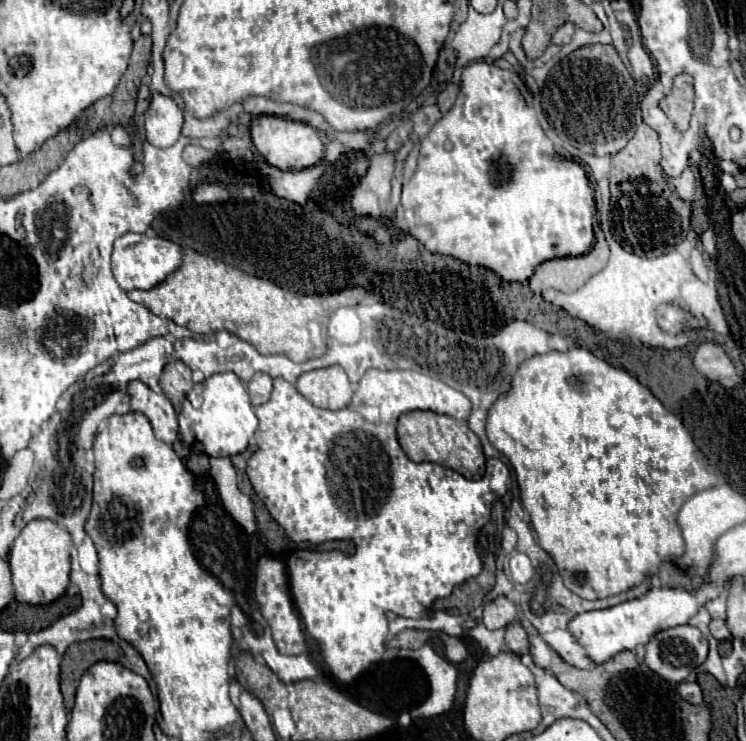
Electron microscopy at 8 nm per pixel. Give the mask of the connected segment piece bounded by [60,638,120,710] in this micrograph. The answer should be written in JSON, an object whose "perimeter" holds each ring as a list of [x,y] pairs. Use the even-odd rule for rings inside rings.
{"perimeter":[[[96,638],[96,640],[86,640],[86,642],[76,642],[72,644],[64,658],[62,658],[62,676],[60,676],[60,688],[64,694],[64,704],[70,710],[74,704],[74,694],[80,682],[80,676],[96,662],[100,660],[110,660],[118,662],[120,660],[120,648],[106,638]]]}

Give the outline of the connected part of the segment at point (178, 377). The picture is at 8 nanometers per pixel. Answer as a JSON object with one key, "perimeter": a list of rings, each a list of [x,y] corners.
{"perimeter":[[[182,360],[168,362],[168,366],[164,368],[164,374],[160,376],[160,386],[162,386],[164,394],[170,398],[170,402],[174,404],[174,410],[180,412],[180,406],[182,406],[186,394],[194,386],[194,382],[190,378],[190,368]]]}

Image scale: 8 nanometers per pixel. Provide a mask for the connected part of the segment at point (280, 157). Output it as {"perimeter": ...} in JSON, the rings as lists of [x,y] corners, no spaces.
{"perimeter":[[[262,114],[262,116],[252,118],[250,132],[252,132],[252,142],[254,142],[256,150],[262,154],[262,158],[270,166],[276,166],[280,170],[310,168],[310,166],[318,164],[324,156],[324,144],[322,144],[318,130],[312,128],[310,124],[306,124],[306,122],[290,120],[290,118],[284,118],[284,116]]]}

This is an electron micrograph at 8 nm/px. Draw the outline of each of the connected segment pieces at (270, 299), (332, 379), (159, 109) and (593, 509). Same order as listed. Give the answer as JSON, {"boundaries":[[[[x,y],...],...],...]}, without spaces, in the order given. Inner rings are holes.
{"boundaries":[[[[185,249],[182,255],[180,268],[170,274],[164,282],[156,284],[150,290],[132,290],[128,298],[146,306],[160,318],[174,320],[180,326],[190,328],[198,334],[212,334],[218,330],[228,330],[238,338],[250,342],[260,354],[286,354],[294,362],[306,362],[310,358],[318,358],[326,352],[326,322],[330,314],[340,306],[340,296],[320,298],[308,294],[292,294],[268,278],[250,276],[232,264],[222,260],[214,260],[210,256],[200,254],[192,249]]],[[[340,366],[306,372],[298,378],[296,388],[308,402],[328,410],[346,408],[354,394],[350,380]]],[[[152,92],[150,108],[144,112],[146,118],[146,138],[152,146],[168,148],[172,146],[183,126],[183,111],[180,106],[160,92]]],[[[572,348],[568,352],[548,352],[548,354],[540,354],[536,358],[530,358],[528,362],[524,362],[524,366],[520,366],[520,370],[516,372],[516,378],[512,380],[512,390],[508,394],[504,394],[504,398],[500,398],[500,402],[496,402],[496,406],[492,406],[492,410],[488,412],[486,434],[488,434],[488,440],[492,442],[492,446],[496,450],[504,452],[504,456],[510,460],[512,468],[516,470],[522,506],[530,514],[532,528],[538,536],[538,544],[554,558],[554,562],[564,578],[566,588],[586,600],[608,598],[608,596],[626,592],[630,588],[636,588],[646,578],[658,574],[658,568],[662,562],[680,558],[686,550],[682,534],[680,534],[680,526],[676,522],[680,506],[692,494],[698,494],[700,490],[708,490],[718,484],[718,478],[700,464],[700,460],[698,460],[700,450],[694,444],[690,432],[684,428],[682,420],[678,416],[674,416],[670,410],[666,410],[662,406],[662,402],[646,386],[642,386],[634,376],[630,376],[626,370],[610,366],[606,360],[596,358],[586,348]]]]}

